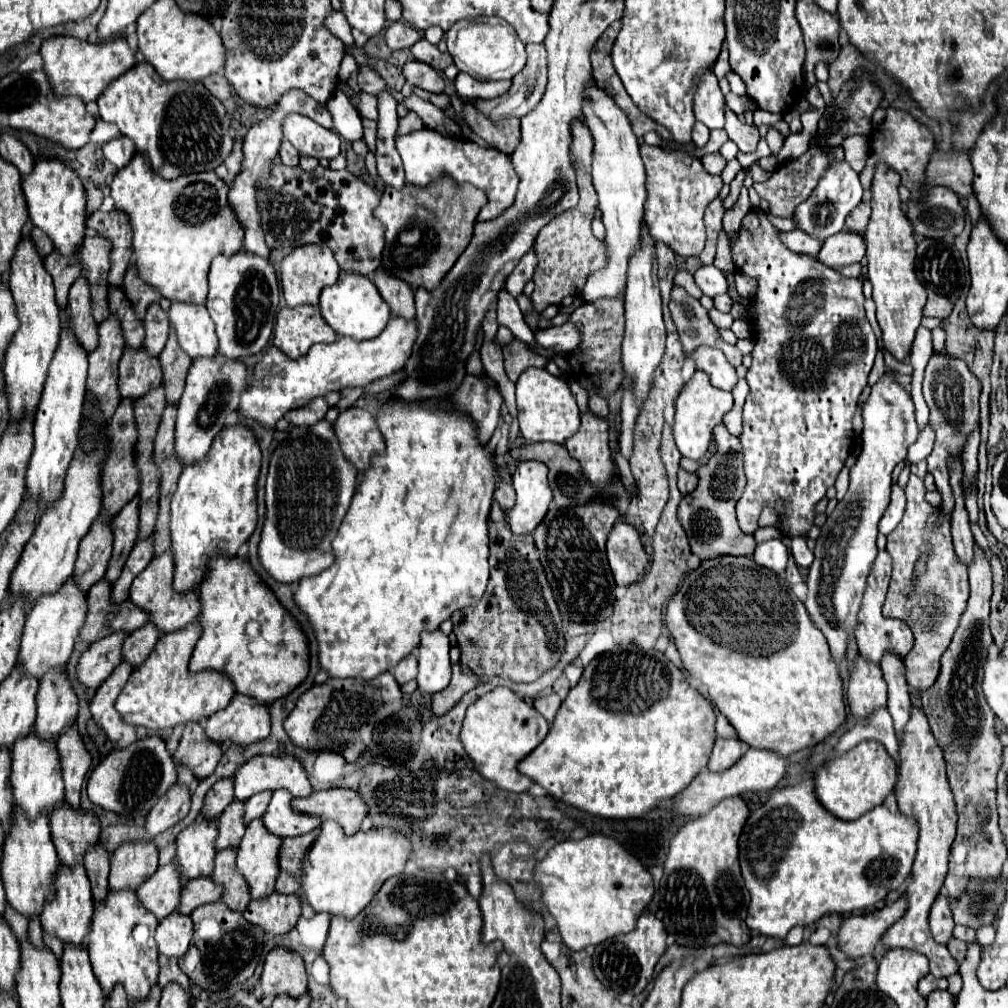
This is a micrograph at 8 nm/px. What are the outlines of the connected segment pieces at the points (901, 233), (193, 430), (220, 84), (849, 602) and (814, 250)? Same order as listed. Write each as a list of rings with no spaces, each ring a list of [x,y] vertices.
[[[878,165],[872,181],[872,217],[866,229],[866,259],[868,259],[868,279],[874,287],[874,303],[876,303],[876,319],[882,331],[884,349],[904,363],[910,355],[916,329],[920,327],[922,309],[926,303],[926,291],[922,283],[914,275],[914,257],[916,257],[916,241],[912,237],[912,227],[906,221],[902,211],[902,201],[898,197],[900,177],[886,165]]]
[[[214,355],[214,361],[194,361],[188,369],[186,387],[178,401],[178,417],[174,431],[174,455],[182,467],[202,461],[212,439],[222,431],[228,413],[238,407],[238,393],[246,387],[246,365],[242,361],[226,361]]]
[[[214,73],[210,77],[206,77],[204,81],[204,87],[220,101],[226,101],[230,95],[232,95],[232,89],[230,89],[230,83],[226,81],[226,77],[222,73]]]
[[[890,371],[872,387],[868,401],[862,407],[862,417],[862,453],[850,469],[850,487],[846,497],[836,505],[834,513],[822,525],[822,535],[816,539],[816,559],[808,573],[808,595],[804,601],[814,625],[828,639],[832,657],[838,663],[844,661],[850,637],[854,637],[858,627],[858,611],[866,589],[866,579],[878,555],[878,521],[890,503],[892,471],[906,459],[908,447],[918,437],[910,393],[906,393],[906,389],[892,379]]]
[[[800,229],[782,233],[782,241],[786,241],[786,247],[794,249],[796,253],[806,253],[812,257],[816,257],[822,247],[822,241],[818,237],[806,233],[806,231],[800,231]]]

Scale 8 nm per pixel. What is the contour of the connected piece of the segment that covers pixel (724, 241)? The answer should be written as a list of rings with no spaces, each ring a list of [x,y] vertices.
[[[724,231],[718,233],[718,247],[716,247],[716,259],[714,265],[722,271],[734,271],[734,265],[730,261],[730,245],[728,245],[728,235]]]

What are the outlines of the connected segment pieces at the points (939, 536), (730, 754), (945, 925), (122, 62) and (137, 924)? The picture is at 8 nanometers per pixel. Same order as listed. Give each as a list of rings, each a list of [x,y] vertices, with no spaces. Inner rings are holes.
[[[910,475],[910,481],[906,485],[908,505],[906,505],[904,517],[898,529],[894,529],[894,533],[888,535],[886,551],[892,557],[892,579],[890,579],[890,589],[888,589],[884,609],[882,609],[884,617],[901,619],[914,631],[916,643],[912,651],[904,657],[904,667],[906,667],[908,683],[918,691],[928,689],[936,681],[938,671],[940,671],[940,657],[950,645],[954,631],[958,629],[960,615],[966,609],[966,601],[970,593],[968,569],[966,565],[958,561],[954,547],[952,547],[950,517],[940,517],[930,532],[927,520],[928,515],[934,511],[934,507],[924,499],[924,495],[926,495],[924,481],[916,475]],[[928,543],[932,545],[930,547],[930,573],[922,577],[922,585],[918,585],[918,592],[915,594],[914,585],[912,585],[915,564],[918,557],[922,555],[922,549],[926,549],[924,545]]]
[[[716,737],[712,755],[708,759],[710,771],[724,771],[730,769],[742,757],[742,743],[738,739],[722,739]]]
[[[940,895],[932,909],[930,909],[930,929],[932,935],[938,943],[948,943],[948,939],[952,937],[952,929],[954,929],[954,919],[952,919],[952,911],[950,911],[950,899],[946,895]]]
[[[50,37],[42,43],[40,55],[44,59],[42,71],[46,73],[54,95],[80,97],[84,105],[96,101],[102,95],[102,91],[110,85],[110,81],[118,79],[134,65],[134,53],[130,51],[124,37],[106,41],[100,45],[92,45],[76,37]]]
[[[110,891],[106,895],[106,905],[94,909],[94,925],[90,929],[90,963],[96,979],[100,981],[104,995],[110,995],[116,985],[122,985],[130,1005],[146,1001],[152,987],[158,985],[158,949],[154,943],[154,934],[158,919],[152,913],[146,913],[138,905],[134,891]]]

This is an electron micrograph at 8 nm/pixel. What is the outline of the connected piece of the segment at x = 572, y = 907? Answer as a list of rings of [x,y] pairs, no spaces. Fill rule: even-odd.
[[[590,835],[584,839],[566,839],[554,845],[546,857],[534,867],[534,883],[542,887],[542,903],[546,911],[556,919],[558,931],[562,935],[564,945],[570,951],[586,949],[588,945],[598,945],[606,937],[614,937],[618,933],[628,933],[634,929],[636,919],[646,909],[654,895],[654,885],[650,873],[642,867],[642,863],[630,855],[622,845],[606,835]]]

